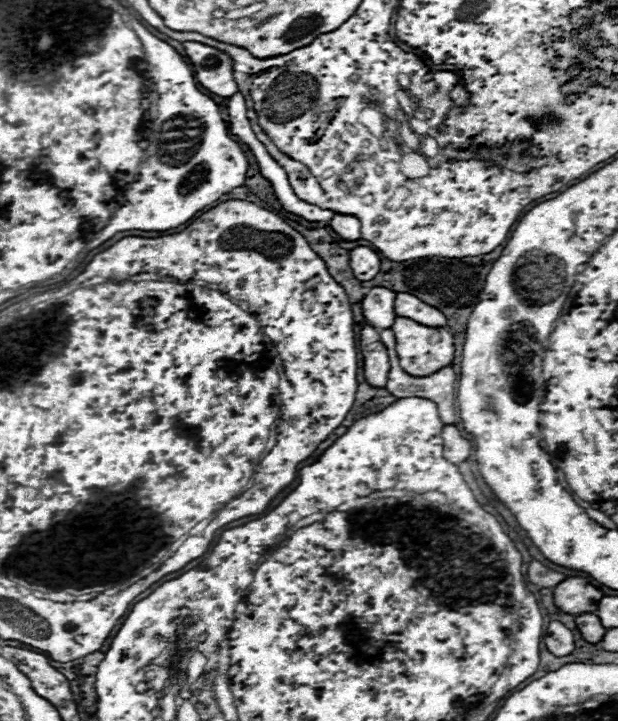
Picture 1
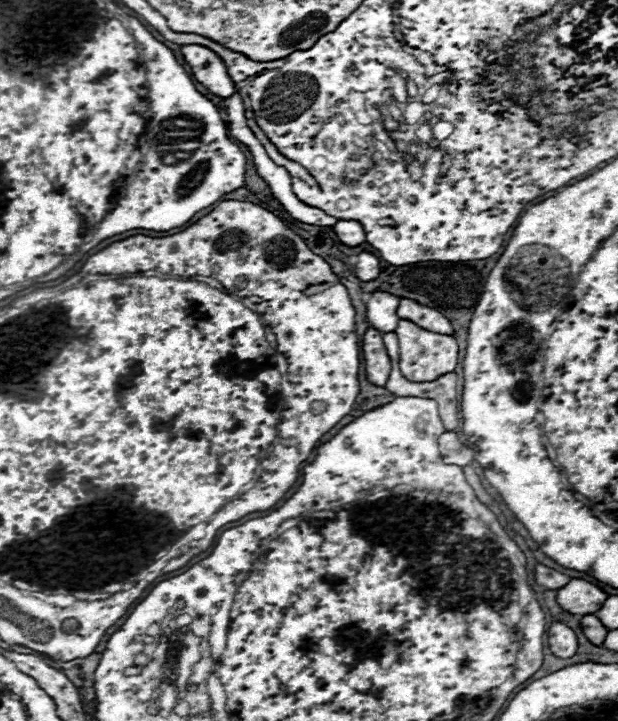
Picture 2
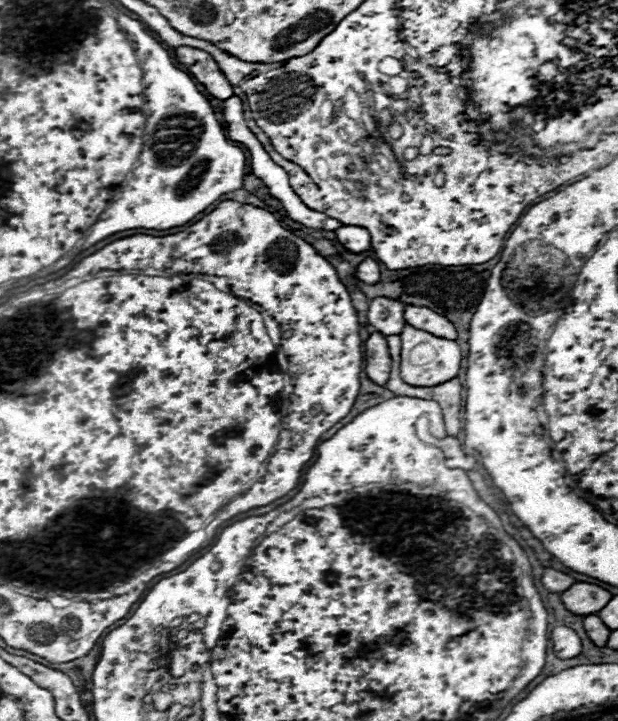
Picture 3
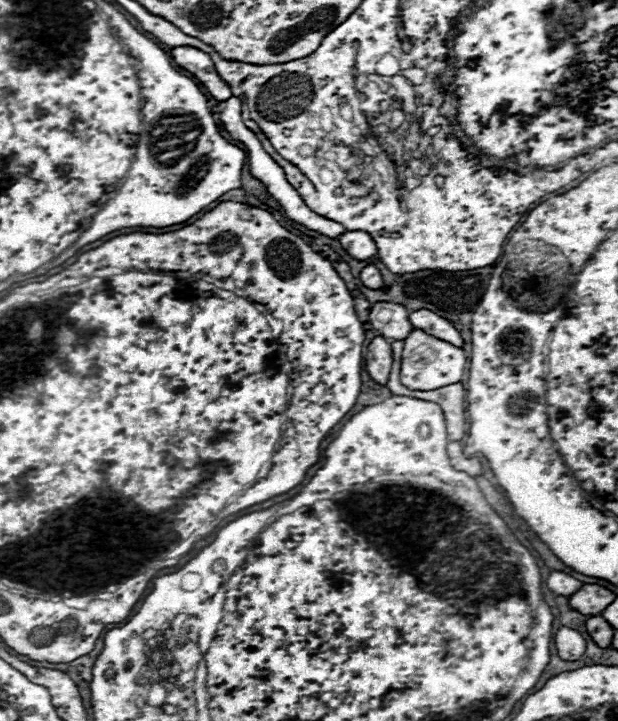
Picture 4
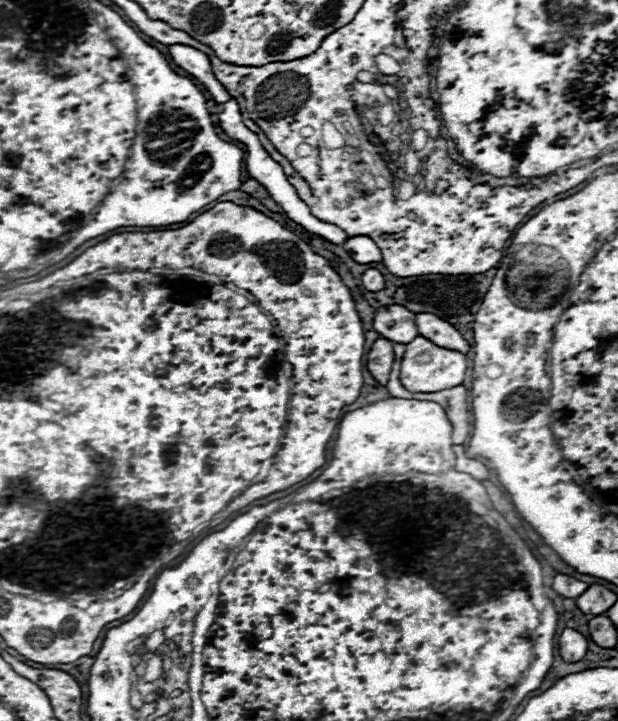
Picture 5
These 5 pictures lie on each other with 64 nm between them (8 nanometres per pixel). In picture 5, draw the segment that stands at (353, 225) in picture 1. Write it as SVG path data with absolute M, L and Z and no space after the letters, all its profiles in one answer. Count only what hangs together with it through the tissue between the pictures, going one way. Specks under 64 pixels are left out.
M350 236L344 244L344 250L358 262L358 264L370 264L370 262L380 262L382 254L374 240L368 236Z

